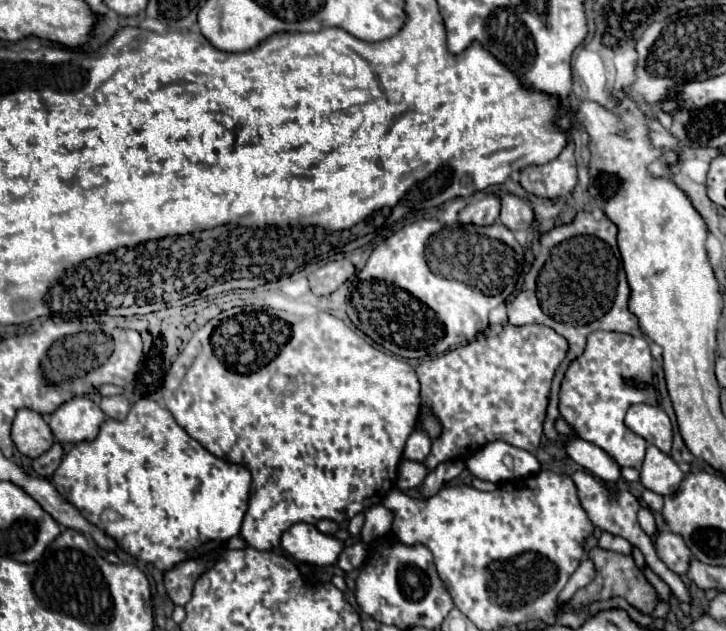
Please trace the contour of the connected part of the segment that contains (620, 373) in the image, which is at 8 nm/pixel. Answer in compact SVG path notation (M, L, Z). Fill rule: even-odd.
M594 331L580 359L572 361L562 381L560 411L562 417L578 431L580 439L590 441L610 453L620 467L640 469L646 443L624 427L624 415L634 403L656 403L652 387L652 355L646 339L628 333ZM632 383L648 383L646 389L636 389Z

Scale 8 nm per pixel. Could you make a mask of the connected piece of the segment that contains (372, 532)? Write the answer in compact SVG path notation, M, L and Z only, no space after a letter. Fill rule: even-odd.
M380 505L370 507L368 519L364 521L364 527L362 527L362 533L360 533L360 539L366 541L366 543L376 541L378 537L382 537L390 531L392 521L394 521L394 513L388 511L386 507L380 507Z

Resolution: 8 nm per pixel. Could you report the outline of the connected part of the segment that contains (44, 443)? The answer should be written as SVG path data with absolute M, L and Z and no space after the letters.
M24 407L14 417L12 441L22 455L34 459L52 447L54 435L40 413Z

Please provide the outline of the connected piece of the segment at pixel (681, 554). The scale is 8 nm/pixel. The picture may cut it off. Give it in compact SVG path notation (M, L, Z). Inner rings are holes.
M660 531L656 535L656 551L660 555L660 559L678 575L684 575L688 571L688 563L692 553L688 551L684 539L680 539L680 535L670 533L670 531Z

